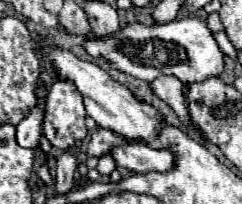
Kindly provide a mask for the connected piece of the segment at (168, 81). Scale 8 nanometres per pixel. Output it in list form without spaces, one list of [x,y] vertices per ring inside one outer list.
[[[157,77],[153,83],[151,83],[151,91],[161,99],[165,101],[181,119],[185,119],[185,125],[193,125],[189,121],[189,111],[187,111],[187,101],[183,97],[183,85],[181,81],[177,81],[175,77]]]

